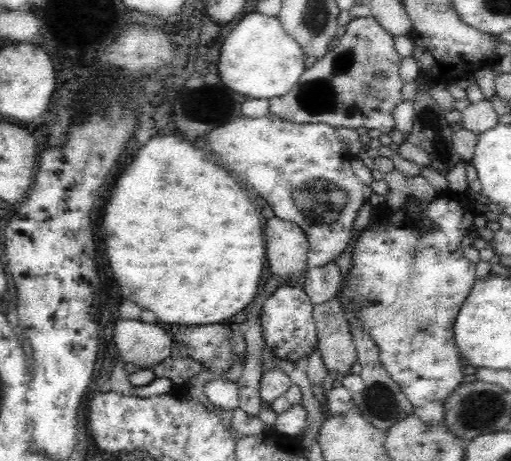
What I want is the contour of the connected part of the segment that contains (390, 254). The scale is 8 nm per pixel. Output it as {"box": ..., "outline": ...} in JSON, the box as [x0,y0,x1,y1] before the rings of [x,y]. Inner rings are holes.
{"box":[335,194,476,425],"outline":[[[408,194],[405,204],[401,208],[390,208],[386,204],[381,205],[378,208],[378,214],[373,218],[375,222],[370,224],[359,233],[355,240],[355,246],[352,248],[353,258],[351,262],[351,268],[347,272],[347,276],[342,277],[341,285],[335,297],[338,298],[344,314],[349,320],[349,310],[354,310],[351,317],[359,323],[361,331],[367,331],[367,335],[373,339],[375,346],[379,349],[379,361],[386,372],[391,376],[391,379],[397,383],[402,391],[405,393],[407,399],[414,408],[414,413],[425,423],[425,425],[441,425],[444,422],[444,402],[453,392],[455,388],[463,381],[463,370],[461,370],[461,364],[459,364],[459,354],[455,339],[454,339],[454,321],[456,320],[461,307],[465,300],[468,298],[472,287],[476,282],[476,266],[472,264],[467,258],[464,257],[464,248],[462,247],[462,239],[471,235],[471,231],[474,230],[473,219],[476,217],[476,211],[473,209],[472,204],[466,199],[467,194],[443,194],[438,195],[433,200],[419,200],[414,198],[412,194]],[[413,203],[417,207],[417,211],[411,211],[410,204]],[[423,218],[430,221],[430,229],[422,229],[420,222]]]}

